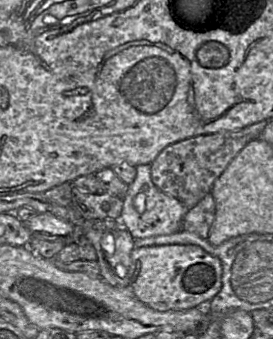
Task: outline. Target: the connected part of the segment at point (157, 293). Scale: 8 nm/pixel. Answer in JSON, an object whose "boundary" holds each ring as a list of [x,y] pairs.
{"boundary":[[[193,244],[134,248],[131,252],[131,288],[148,307],[165,312],[206,306],[222,288],[221,260]]]}

